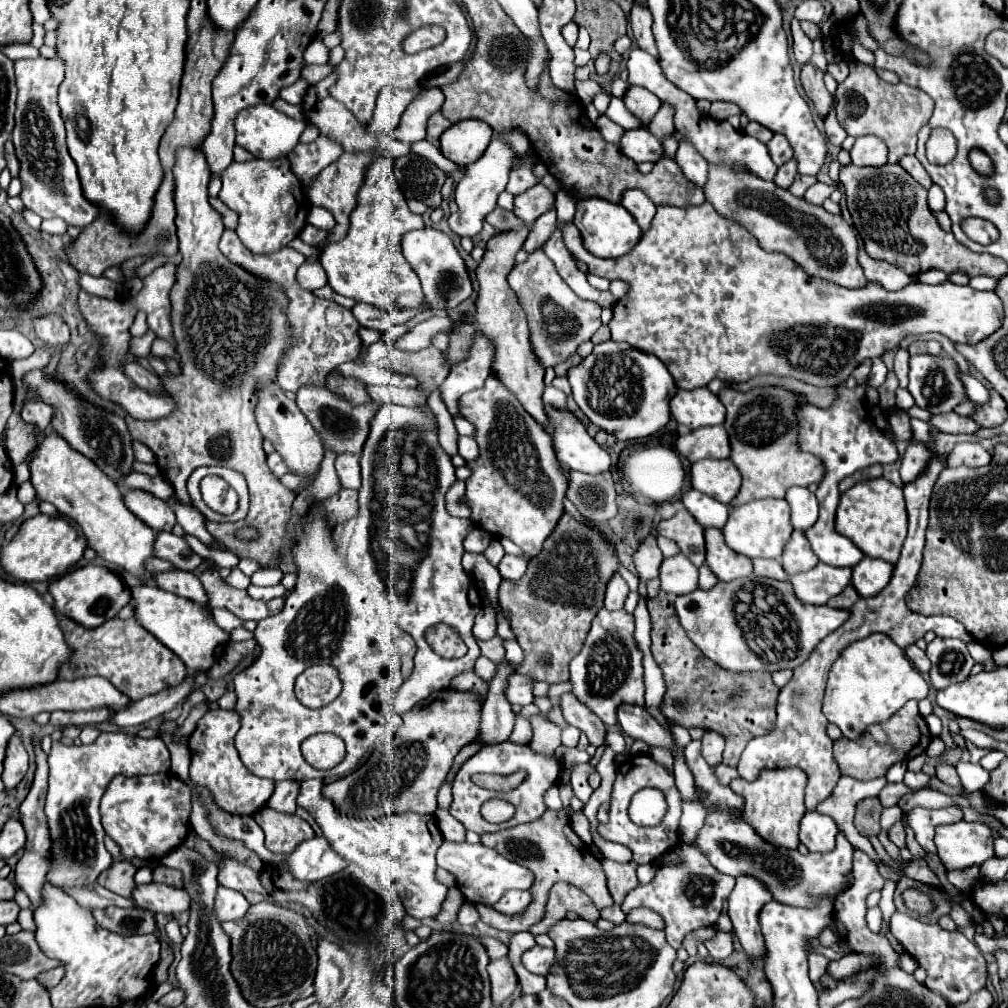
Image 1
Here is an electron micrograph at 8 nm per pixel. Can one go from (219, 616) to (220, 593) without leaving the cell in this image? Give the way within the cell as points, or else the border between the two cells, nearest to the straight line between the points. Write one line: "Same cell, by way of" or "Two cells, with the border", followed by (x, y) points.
Two cells, with the border (211, 608), (227, 609), (227, 611), (231, 611), (231, 613), (237, 615), (239, 619), (252, 620), (255, 623)

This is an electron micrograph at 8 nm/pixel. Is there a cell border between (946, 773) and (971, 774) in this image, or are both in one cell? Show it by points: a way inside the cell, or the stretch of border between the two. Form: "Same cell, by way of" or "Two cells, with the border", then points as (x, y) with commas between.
Two cells, with the border (955, 766), (956, 770), (958, 771), (958, 774), (960, 775), (960, 786)

